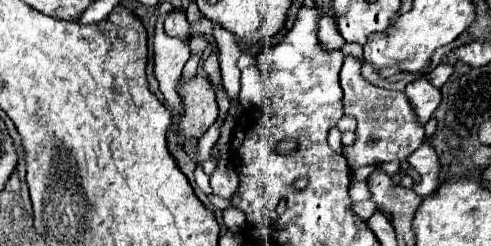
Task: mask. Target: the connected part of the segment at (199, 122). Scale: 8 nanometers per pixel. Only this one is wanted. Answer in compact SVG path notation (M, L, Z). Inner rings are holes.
M195 74L193 78L179 78L175 86L177 94L181 96L185 114L179 120L179 138L201 138L207 128L217 120L219 108L215 100L215 92L209 88L209 80Z

